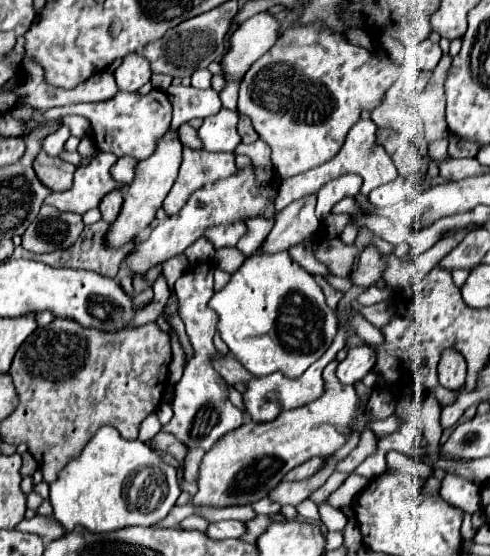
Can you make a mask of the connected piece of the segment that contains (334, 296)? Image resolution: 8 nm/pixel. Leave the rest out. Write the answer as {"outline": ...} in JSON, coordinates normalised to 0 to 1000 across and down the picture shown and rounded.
{"outline":[[[643,495],[643,504],[653,516],[657,516],[657,523],[661,523],[665,545],[678,552],[678,556],[686,556],[692,549],[694,538],[698,538],[698,523],[686,523],[686,520],[678,520],[661,502],[657,502],[655,495]]]}

